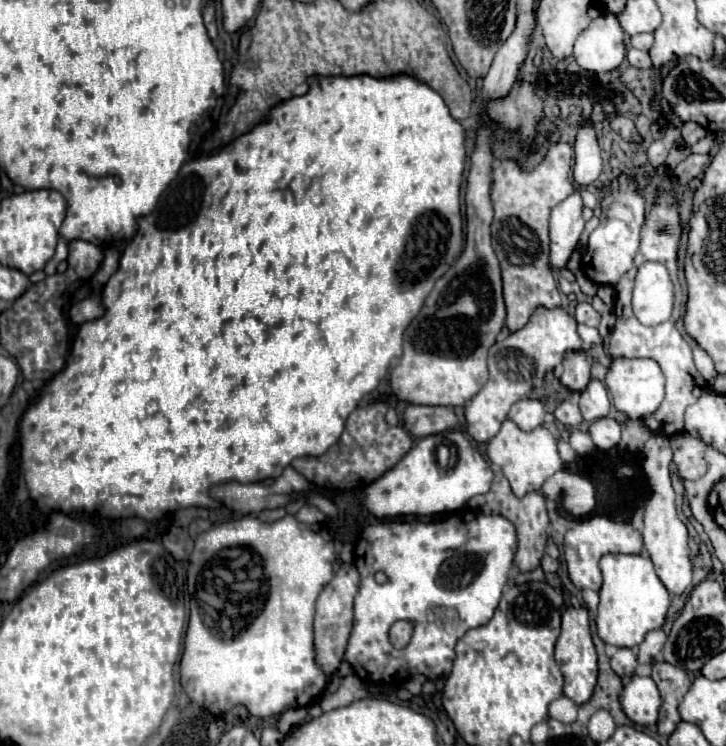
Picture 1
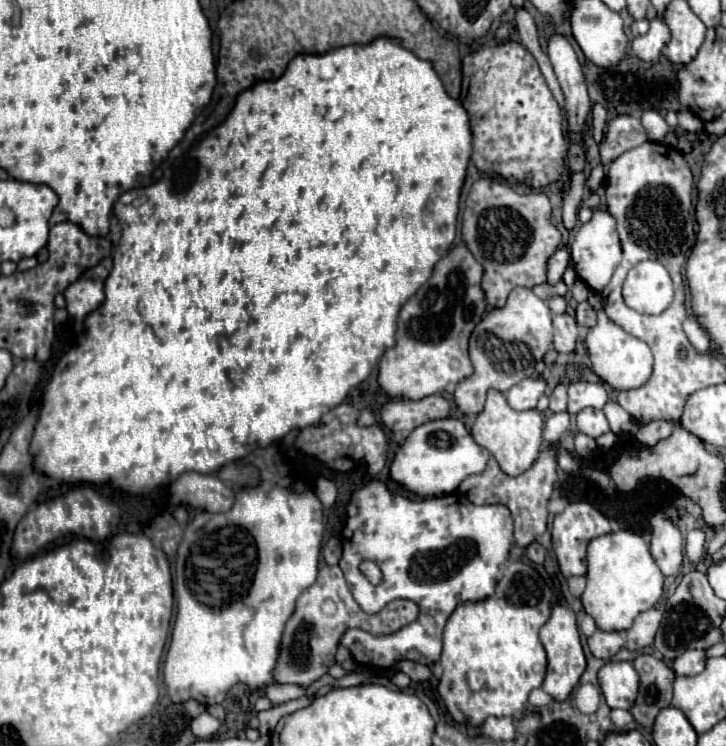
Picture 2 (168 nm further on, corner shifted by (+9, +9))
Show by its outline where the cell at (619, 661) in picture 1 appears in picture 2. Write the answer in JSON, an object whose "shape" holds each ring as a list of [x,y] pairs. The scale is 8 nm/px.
{"shape":[[[596,631],[590,639],[588,639],[588,647],[594,653],[594,657],[600,659],[610,659],[612,655],[616,655],[622,647],[626,645],[626,641],[616,633],[606,633],[606,631]]]}

